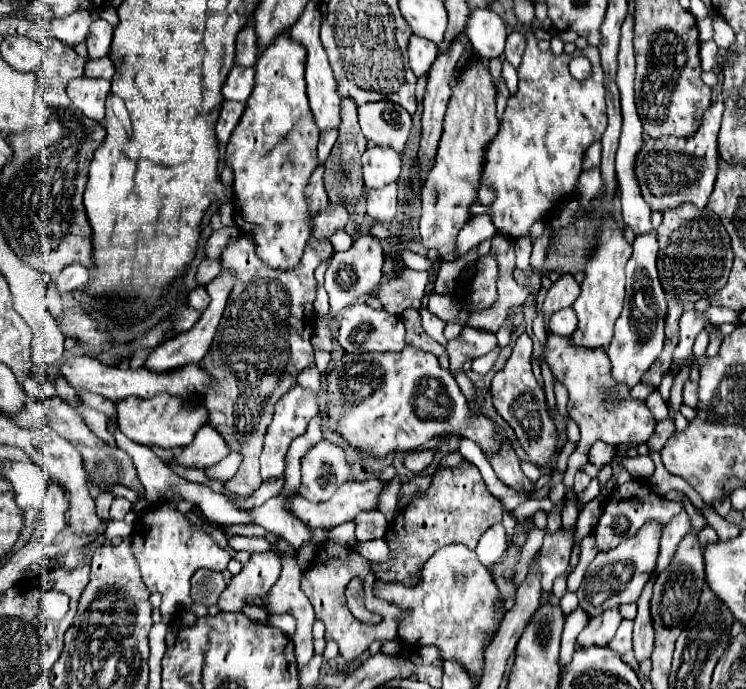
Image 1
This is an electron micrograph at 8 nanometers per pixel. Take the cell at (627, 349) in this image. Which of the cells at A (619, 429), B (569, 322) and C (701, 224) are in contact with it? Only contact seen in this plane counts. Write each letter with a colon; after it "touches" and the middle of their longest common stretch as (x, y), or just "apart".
A: touches (610, 372)
B: apart
C: touches (656, 266)

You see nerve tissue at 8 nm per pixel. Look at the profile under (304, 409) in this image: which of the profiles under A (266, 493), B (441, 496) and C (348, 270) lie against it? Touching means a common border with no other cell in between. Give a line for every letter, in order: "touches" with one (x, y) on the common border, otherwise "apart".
A: touches (274, 477)
B: apart
C: apart

